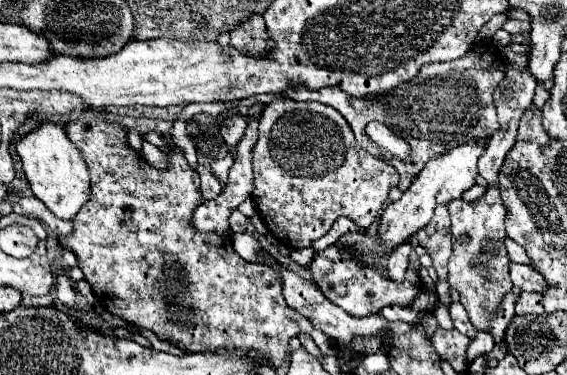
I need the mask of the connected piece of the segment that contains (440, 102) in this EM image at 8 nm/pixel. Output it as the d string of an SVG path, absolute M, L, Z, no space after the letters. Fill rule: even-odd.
M480 42L470 48L470 54L450 60L450 62L432 62L410 82L410 86L402 86L402 90L396 90L386 98L386 102L378 102L378 106L370 106L370 102L360 102L358 98L350 98L348 94L342 94L338 88L322 88L318 92L310 90L296 90L294 94L282 94L292 100L314 100L322 104L330 104L336 108L350 124L352 132L356 134L356 142L360 148L370 152L372 156L392 164L400 172L400 190L406 190L418 170L434 158L436 154L442 154L442 150L450 150L454 146L460 146L462 142L474 140L474 138L486 138L492 136L494 130L498 130L498 118L492 102L492 94L502 80L502 66L506 64L504 56L492 42ZM378 120L386 126L394 128L394 132L408 140L412 152L410 160L402 162L388 152L380 150L368 136L366 136L366 124Z

